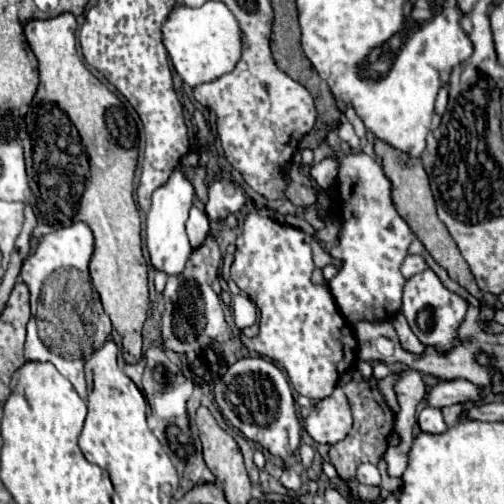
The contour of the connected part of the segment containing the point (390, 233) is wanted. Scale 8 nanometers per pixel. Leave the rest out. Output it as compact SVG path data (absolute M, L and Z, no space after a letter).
M348 152L346 156L336 156L336 160L338 160L336 190L338 190L338 202L340 202L340 208L338 208L340 234L338 234L338 244L330 250L330 254L342 260L344 266L330 280L330 292L336 300L338 310L350 324L356 324L358 320L386 320L386 318L392 318L402 306L402 288L406 284L406 278L402 276L400 266L408 256L408 246L412 244L414 234L410 226L396 212L390 180L386 178L382 164L376 158L364 152Z

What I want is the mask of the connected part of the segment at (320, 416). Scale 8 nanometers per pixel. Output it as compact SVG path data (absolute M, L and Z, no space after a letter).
M340 384L328 398L314 404L310 416L304 420L304 426L318 444L336 444L348 436L352 430L352 412Z

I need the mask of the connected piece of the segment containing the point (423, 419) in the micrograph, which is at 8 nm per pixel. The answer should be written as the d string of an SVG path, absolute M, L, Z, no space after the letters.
M426 406L418 414L418 424L420 424L422 432L428 432L428 434L440 434L440 432L446 432L446 428L448 428L442 418L442 412L432 406Z

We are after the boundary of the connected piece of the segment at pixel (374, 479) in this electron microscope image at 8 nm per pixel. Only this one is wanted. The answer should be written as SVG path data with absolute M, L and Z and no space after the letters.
M362 464L358 474L360 474L358 480L360 480L362 484L368 484L368 486L378 486L378 484L380 484L380 472L378 472L378 468L372 466L372 464Z

